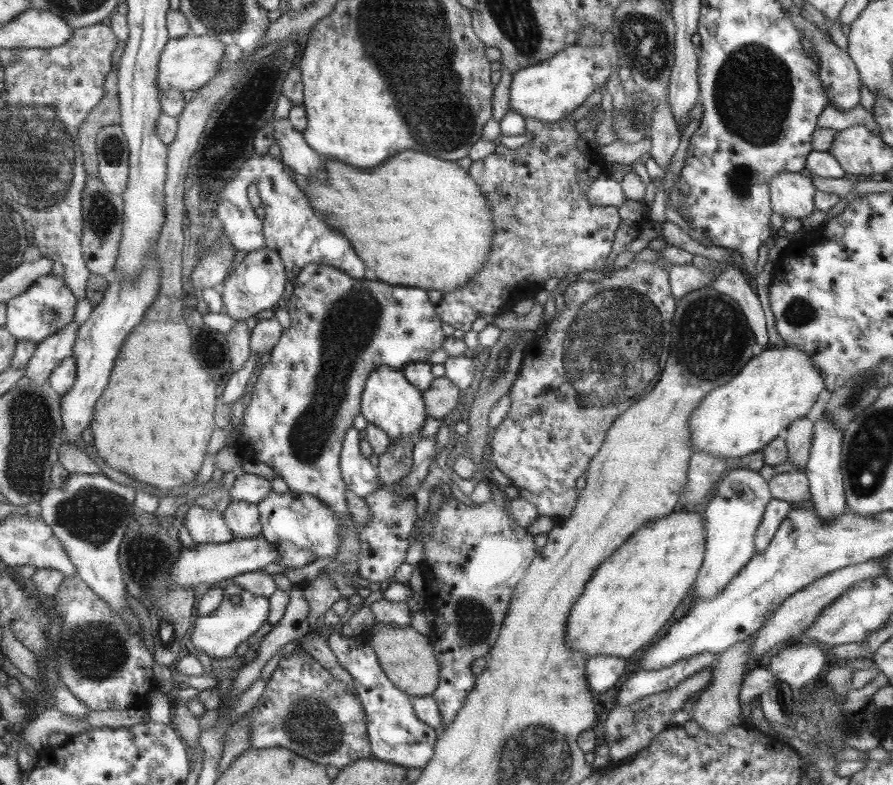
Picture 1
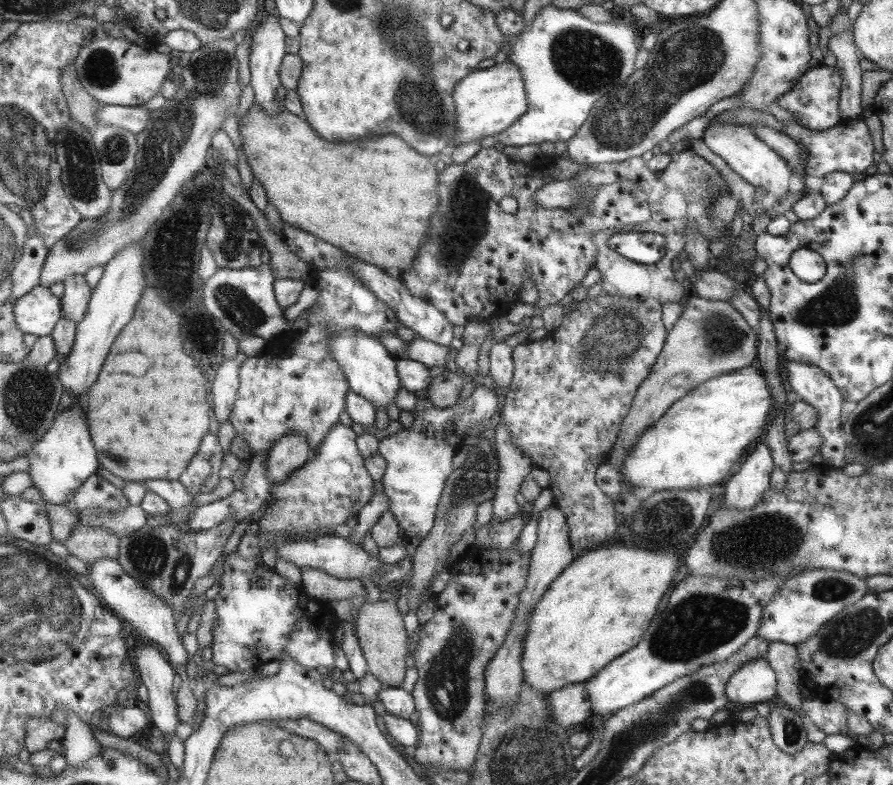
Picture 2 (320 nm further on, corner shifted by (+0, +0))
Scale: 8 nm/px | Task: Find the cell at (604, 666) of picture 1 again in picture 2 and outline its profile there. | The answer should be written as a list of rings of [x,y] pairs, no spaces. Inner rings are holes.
[[[583,683],[570,684],[547,695],[552,720],[560,724],[561,728],[568,729],[569,726],[581,724],[590,716],[589,701]]]

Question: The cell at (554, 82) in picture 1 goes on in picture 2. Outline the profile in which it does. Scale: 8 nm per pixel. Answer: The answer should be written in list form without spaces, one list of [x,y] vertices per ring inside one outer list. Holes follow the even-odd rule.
[[[508,61],[465,76],[457,82],[453,98],[456,104],[456,130],[455,135],[452,136],[455,142],[450,150],[485,136],[499,135],[528,110],[528,94],[523,77],[517,66]]]

